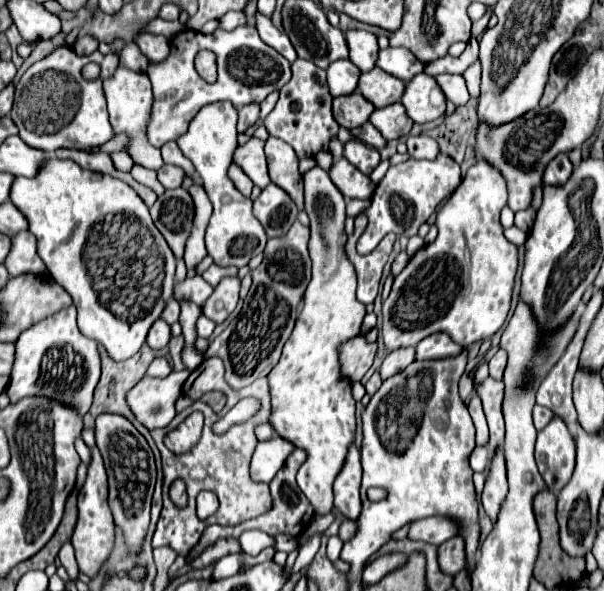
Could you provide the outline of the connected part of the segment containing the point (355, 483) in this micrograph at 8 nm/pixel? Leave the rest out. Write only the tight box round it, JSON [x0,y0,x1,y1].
[333,444,361,520]

